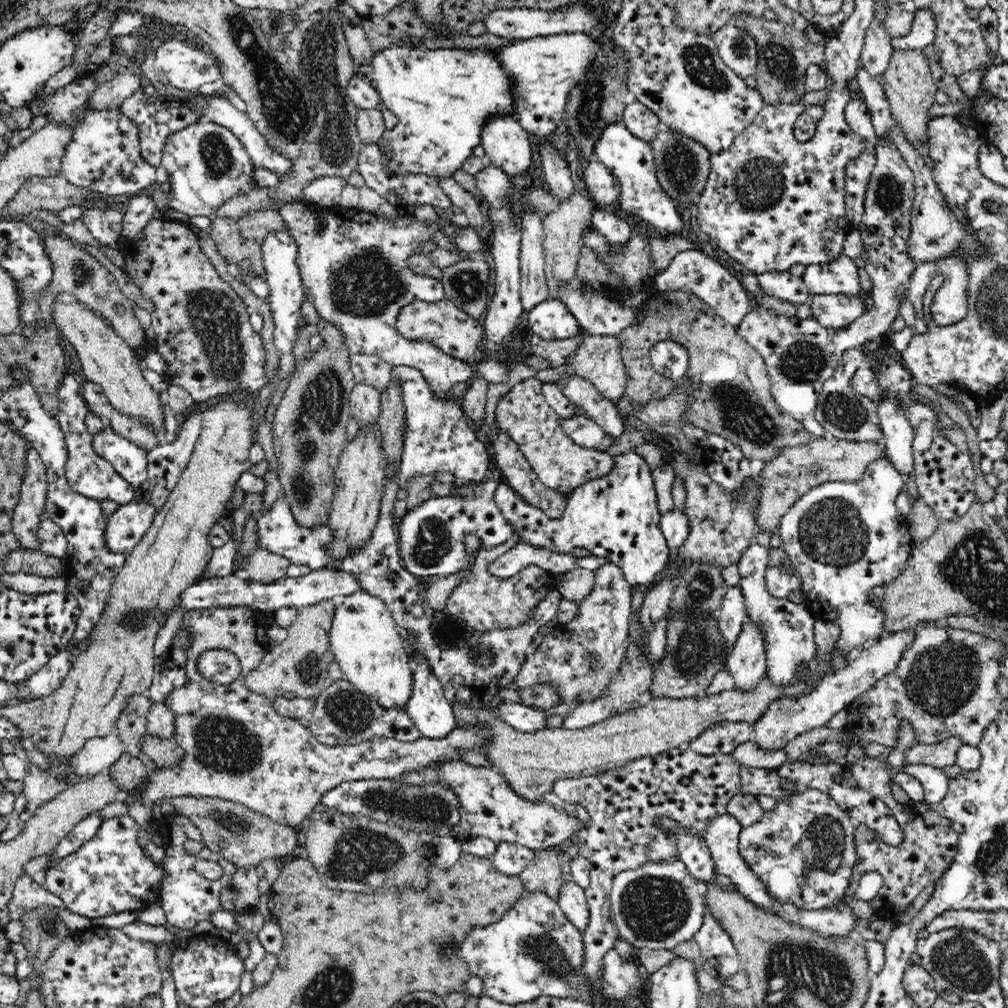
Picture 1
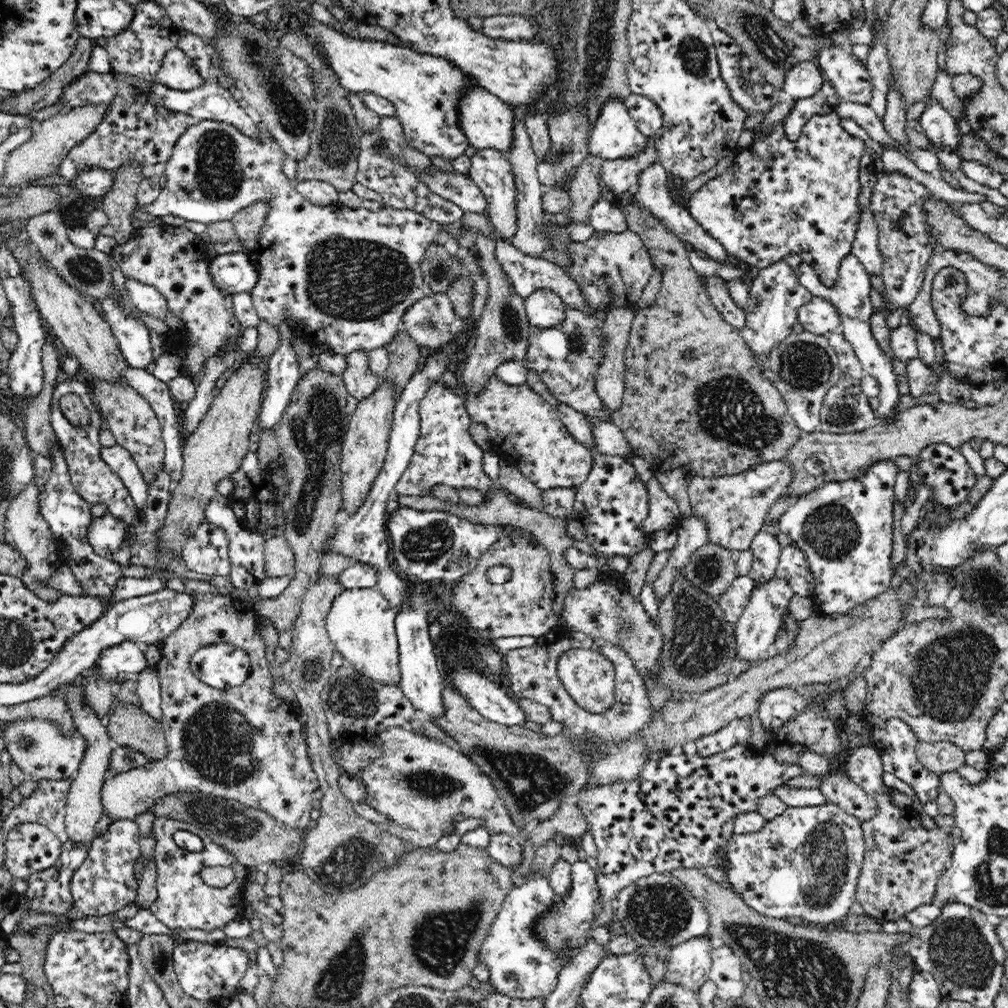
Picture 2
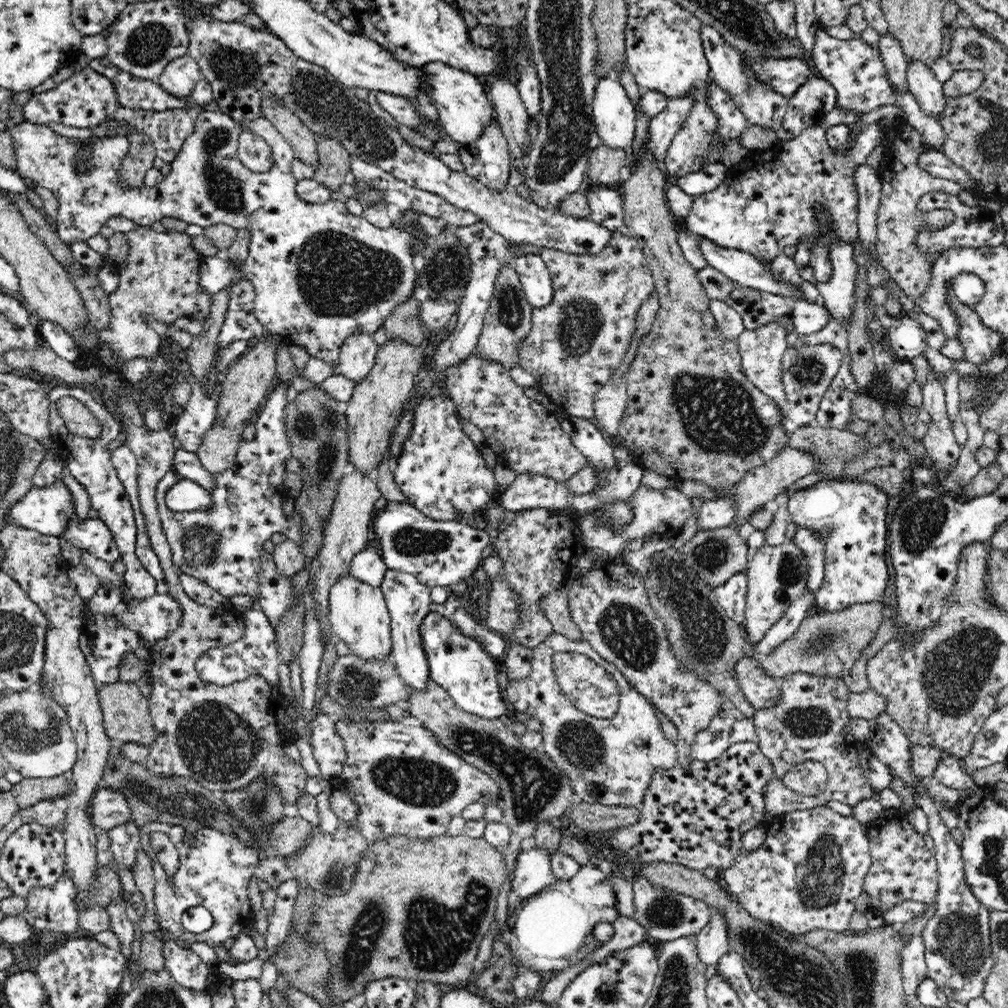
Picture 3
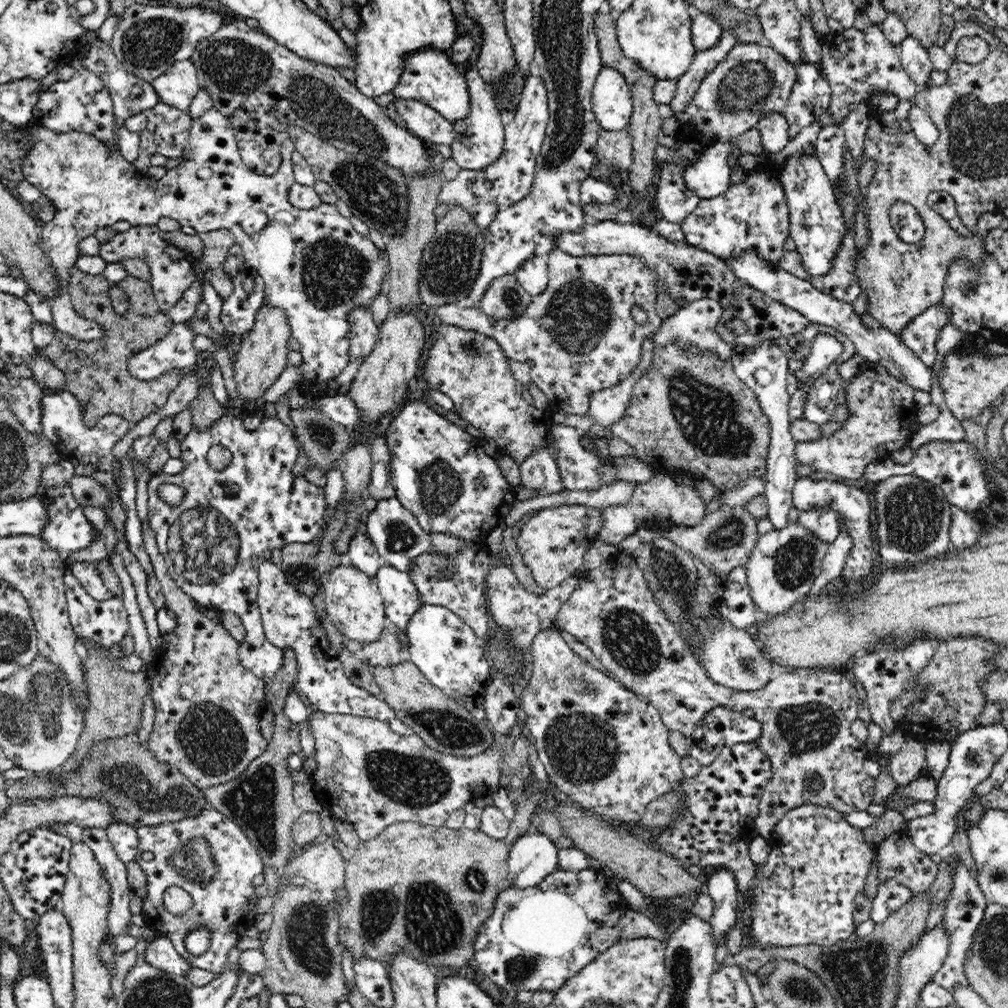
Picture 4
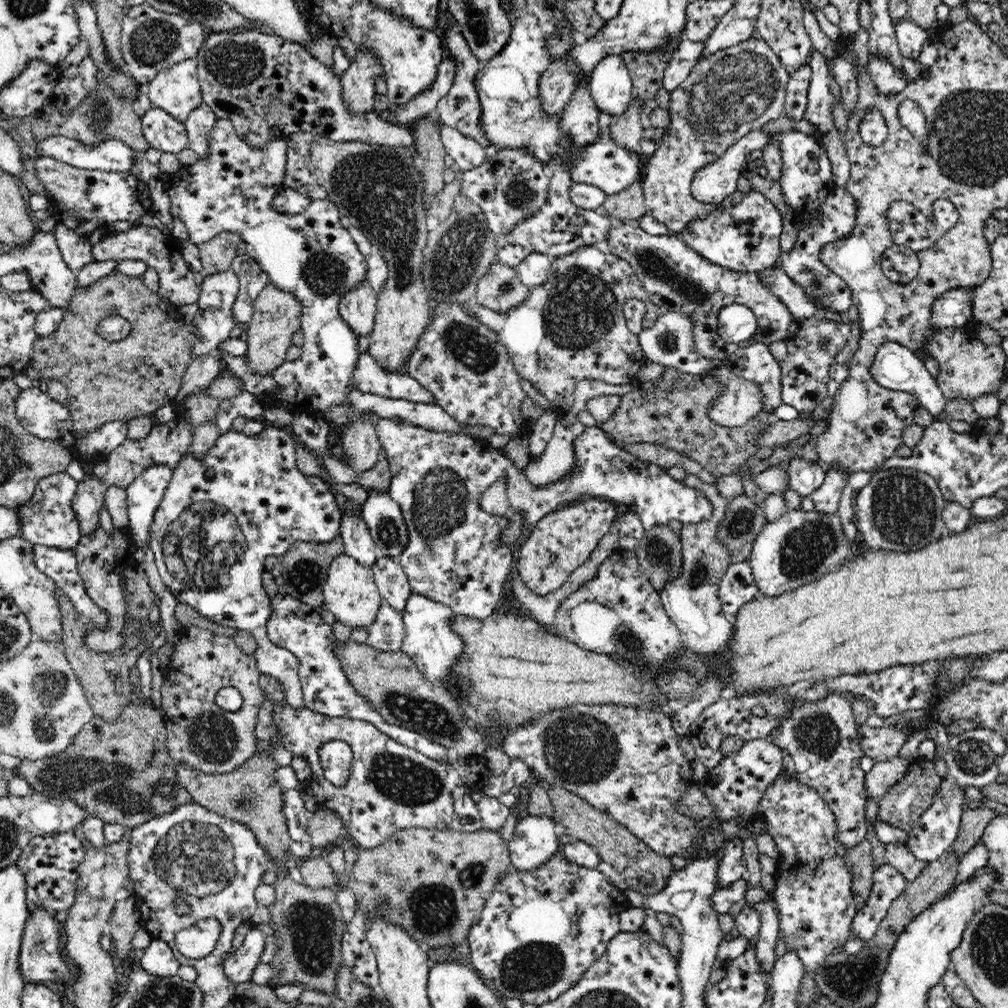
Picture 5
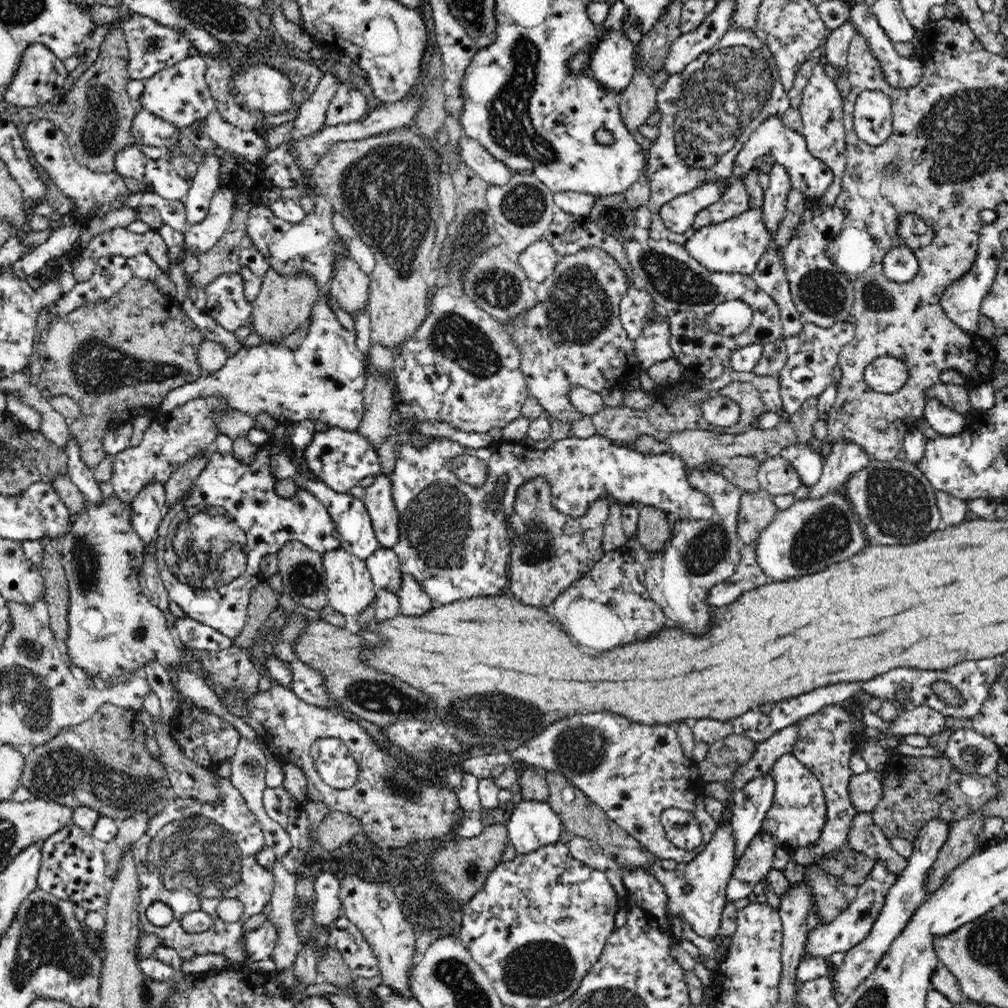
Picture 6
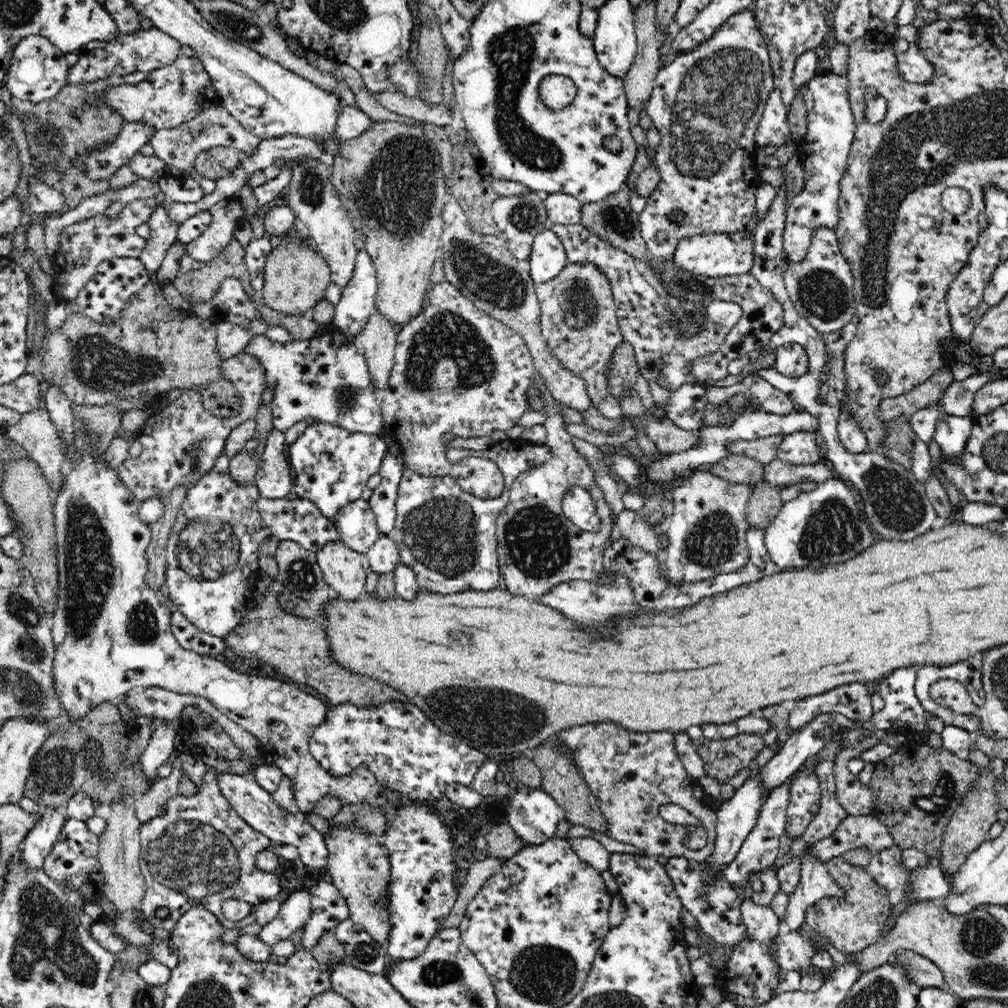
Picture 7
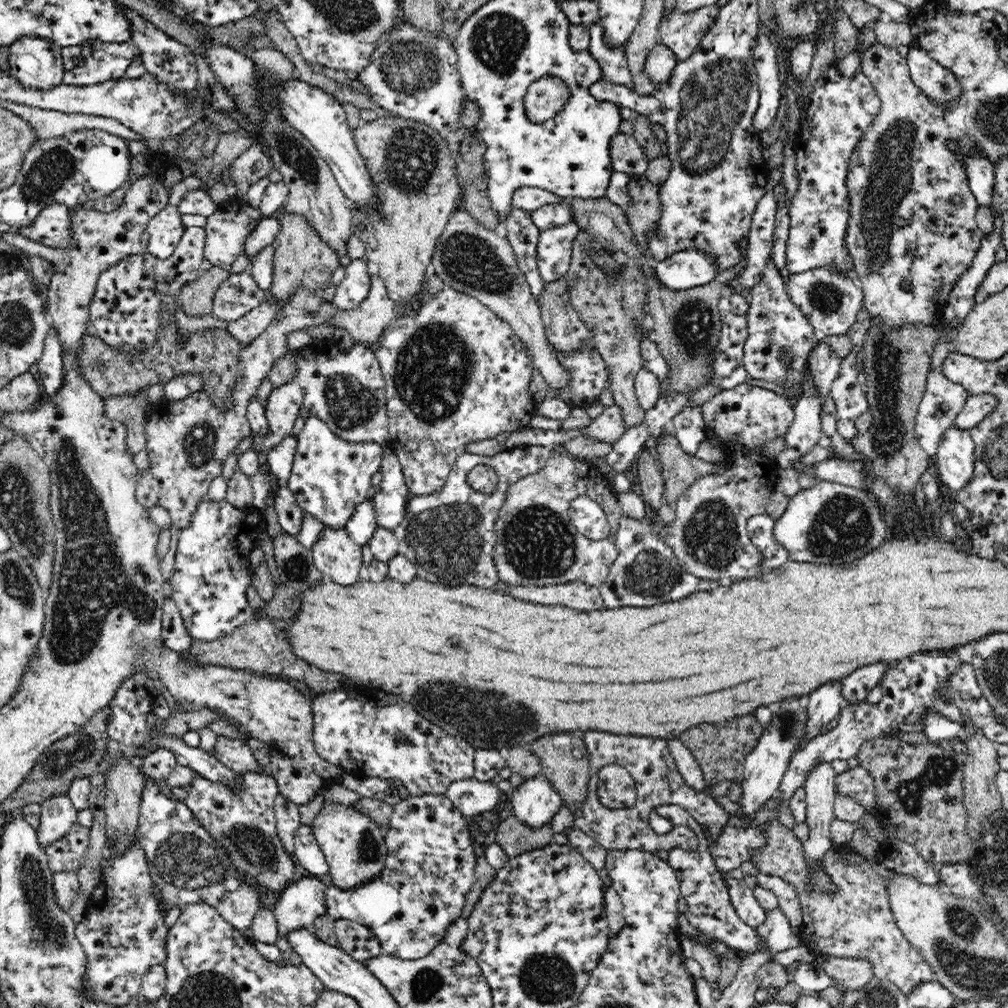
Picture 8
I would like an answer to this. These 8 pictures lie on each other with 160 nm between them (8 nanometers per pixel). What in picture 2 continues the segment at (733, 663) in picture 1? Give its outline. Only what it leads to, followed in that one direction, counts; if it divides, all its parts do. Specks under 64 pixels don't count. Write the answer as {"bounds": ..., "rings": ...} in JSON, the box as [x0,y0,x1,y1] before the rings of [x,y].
{"bounds":[734,577,794,666],"rings":[[[773,577],[766,584],[754,588],[744,607],[742,616],[735,624],[734,656],[736,659],[748,661],[750,666],[754,666],[760,660],[766,660],[768,658],[766,650],[768,650],[770,644],[774,643],[778,634],[782,614],[787,610],[788,602],[790,602],[790,598],[794,595],[794,591],[792,591],[788,580],[778,577]]]}

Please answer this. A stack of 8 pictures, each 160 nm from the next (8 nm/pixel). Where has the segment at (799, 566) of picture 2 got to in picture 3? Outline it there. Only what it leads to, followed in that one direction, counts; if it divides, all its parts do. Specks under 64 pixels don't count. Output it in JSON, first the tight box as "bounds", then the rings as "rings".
{"bounds":[792,526,824,592],"rings":[[[798,526],[792,544],[796,545],[802,554],[806,555],[806,565],[808,565],[806,590],[816,592],[824,580],[823,542],[813,532]]]}

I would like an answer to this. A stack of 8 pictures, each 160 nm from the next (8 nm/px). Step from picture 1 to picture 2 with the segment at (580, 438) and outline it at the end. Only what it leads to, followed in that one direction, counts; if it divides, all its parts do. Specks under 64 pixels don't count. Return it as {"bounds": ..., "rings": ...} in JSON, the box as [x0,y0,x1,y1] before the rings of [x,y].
{"bounds":[589,420,633,457],"rings":[[[610,420],[592,424],[589,430],[591,430],[591,446],[599,453],[620,457],[632,455],[633,448],[624,433]]]}

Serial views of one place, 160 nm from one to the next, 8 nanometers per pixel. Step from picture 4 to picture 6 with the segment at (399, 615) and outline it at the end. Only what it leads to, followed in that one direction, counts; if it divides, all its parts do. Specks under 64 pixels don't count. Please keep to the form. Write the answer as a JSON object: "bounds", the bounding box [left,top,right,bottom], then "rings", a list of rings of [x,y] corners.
{"bounds":[364,546,403,594],"rings":[[[380,546],[364,561],[376,588],[390,589],[397,594],[403,573],[398,555],[393,549]]]}

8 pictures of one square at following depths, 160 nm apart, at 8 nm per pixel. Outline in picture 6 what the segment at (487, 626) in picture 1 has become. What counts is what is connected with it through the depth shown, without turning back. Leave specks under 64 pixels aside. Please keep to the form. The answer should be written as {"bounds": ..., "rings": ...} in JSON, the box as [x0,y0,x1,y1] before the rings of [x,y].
{"bounds":[509,477,610,607],"rings":[[[542,477],[518,490],[516,510],[510,518],[510,529],[516,531],[516,538],[512,542],[512,554],[509,562],[510,592],[524,604],[535,607],[552,606],[554,600],[572,583],[587,575],[596,562],[602,558],[603,530],[605,522],[610,518],[610,501],[599,500],[591,502],[586,514],[574,516],[562,514],[550,502],[550,488]]]}

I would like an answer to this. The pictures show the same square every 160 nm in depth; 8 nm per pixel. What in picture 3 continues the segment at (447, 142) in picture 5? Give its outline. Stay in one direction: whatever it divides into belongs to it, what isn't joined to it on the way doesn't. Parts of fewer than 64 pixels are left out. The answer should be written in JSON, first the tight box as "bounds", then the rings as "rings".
{"bounds":[372,91,437,142],"rings":[[[378,91],[372,95],[372,100],[390,113],[399,124],[403,124],[408,128],[414,128],[415,132],[420,132],[426,138],[435,142],[437,134],[431,130],[431,126],[421,126],[419,118],[417,118],[417,110],[411,108],[411,104],[405,98],[394,96],[394,94],[383,93]]]}

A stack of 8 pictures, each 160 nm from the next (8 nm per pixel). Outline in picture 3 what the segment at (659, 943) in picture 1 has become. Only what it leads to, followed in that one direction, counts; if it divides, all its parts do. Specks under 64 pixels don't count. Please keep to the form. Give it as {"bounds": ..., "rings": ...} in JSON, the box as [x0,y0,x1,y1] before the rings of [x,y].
{"bounds":[631,878,710,942],"rings":[[[645,878],[631,879],[633,887],[635,914],[634,921],[646,930],[646,938],[652,942],[670,942],[680,937],[691,937],[698,934],[710,920],[710,907],[688,895],[678,894],[672,890],[664,890],[652,886]]]}

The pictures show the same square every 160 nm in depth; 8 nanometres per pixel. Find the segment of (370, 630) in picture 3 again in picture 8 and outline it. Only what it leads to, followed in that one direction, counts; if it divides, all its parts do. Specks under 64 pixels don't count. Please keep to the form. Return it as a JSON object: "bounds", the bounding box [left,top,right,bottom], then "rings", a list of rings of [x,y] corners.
{"bounds":[310,527,362,586],"rings":[[[325,527],[320,540],[310,548],[313,564],[321,572],[322,580],[344,586],[360,581],[362,565],[361,546],[352,540],[344,527]]]}

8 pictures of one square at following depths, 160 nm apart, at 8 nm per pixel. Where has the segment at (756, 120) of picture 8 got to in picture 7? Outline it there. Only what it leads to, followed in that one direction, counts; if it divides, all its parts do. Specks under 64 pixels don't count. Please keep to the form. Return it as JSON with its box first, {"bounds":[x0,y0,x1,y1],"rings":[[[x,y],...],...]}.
{"bounds":[755,89,792,147],"rings":[[[774,89],[765,109],[763,110],[763,115],[761,116],[760,122],[758,122],[755,130],[755,146],[765,147],[768,144],[774,146],[780,146],[786,143],[790,138],[792,138],[791,130],[789,129],[788,109],[784,106],[783,98],[781,97],[780,89]]]}

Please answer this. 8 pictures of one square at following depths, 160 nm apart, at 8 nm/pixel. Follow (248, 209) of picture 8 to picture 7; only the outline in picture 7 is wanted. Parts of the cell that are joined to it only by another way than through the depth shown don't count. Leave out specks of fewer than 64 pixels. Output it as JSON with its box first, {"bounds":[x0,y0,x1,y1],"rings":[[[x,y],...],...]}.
{"bounds":[185,199,241,263],"rings":[[[232,199],[220,200],[210,209],[212,223],[199,238],[186,244],[185,251],[194,261],[206,263],[222,255],[222,248],[234,238],[241,218],[238,203]]]}

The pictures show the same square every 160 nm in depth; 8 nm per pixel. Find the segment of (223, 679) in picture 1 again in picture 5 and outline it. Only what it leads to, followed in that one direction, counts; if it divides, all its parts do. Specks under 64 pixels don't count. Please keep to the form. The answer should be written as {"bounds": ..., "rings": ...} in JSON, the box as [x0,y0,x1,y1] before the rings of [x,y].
{"bounds":[150,428,340,708],"rings":[[[266,428],[258,436],[244,436],[242,432],[220,434],[214,446],[198,457],[187,451],[166,486],[162,502],[150,522],[151,549],[161,580],[179,602],[185,602],[206,620],[223,626],[247,629],[257,641],[254,658],[258,671],[276,677],[284,689],[285,699],[293,708],[304,708],[298,657],[280,649],[269,638],[266,622],[272,614],[272,601],[262,587],[264,558],[280,558],[296,541],[322,544],[332,542],[339,534],[340,508],[329,486],[321,478],[305,476],[296,467],[296,440],[280,428]]]}

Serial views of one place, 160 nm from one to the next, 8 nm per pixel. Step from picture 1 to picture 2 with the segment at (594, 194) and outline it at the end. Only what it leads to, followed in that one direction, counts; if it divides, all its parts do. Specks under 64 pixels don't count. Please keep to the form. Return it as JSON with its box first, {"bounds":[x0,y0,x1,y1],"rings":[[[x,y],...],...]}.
{"bounds":[600,130,660,194],"rings":[[[660,130],[655,135],[648,137],[648,148],[636,158],[604,161],[602,174],[600,174],[602,183],[617,194],[633,191],[637,184],[639,172],[647,165],[659,163],[658,153],[655,152],[654,148],[654,142],[658,142],[659,135]]]}

